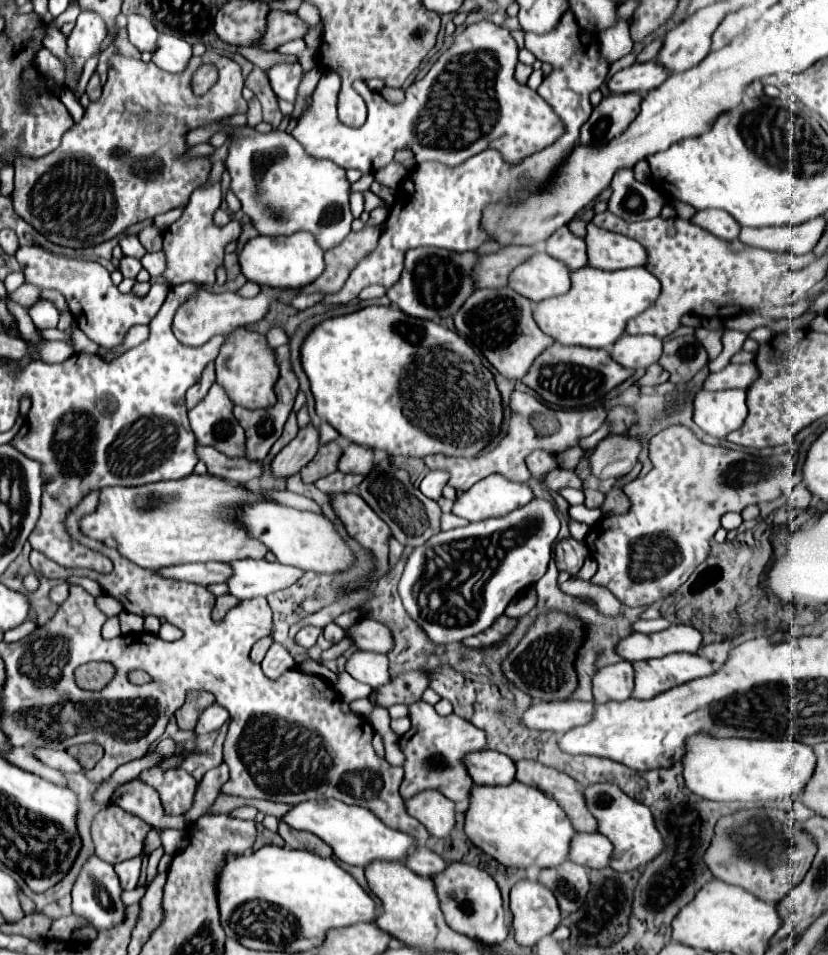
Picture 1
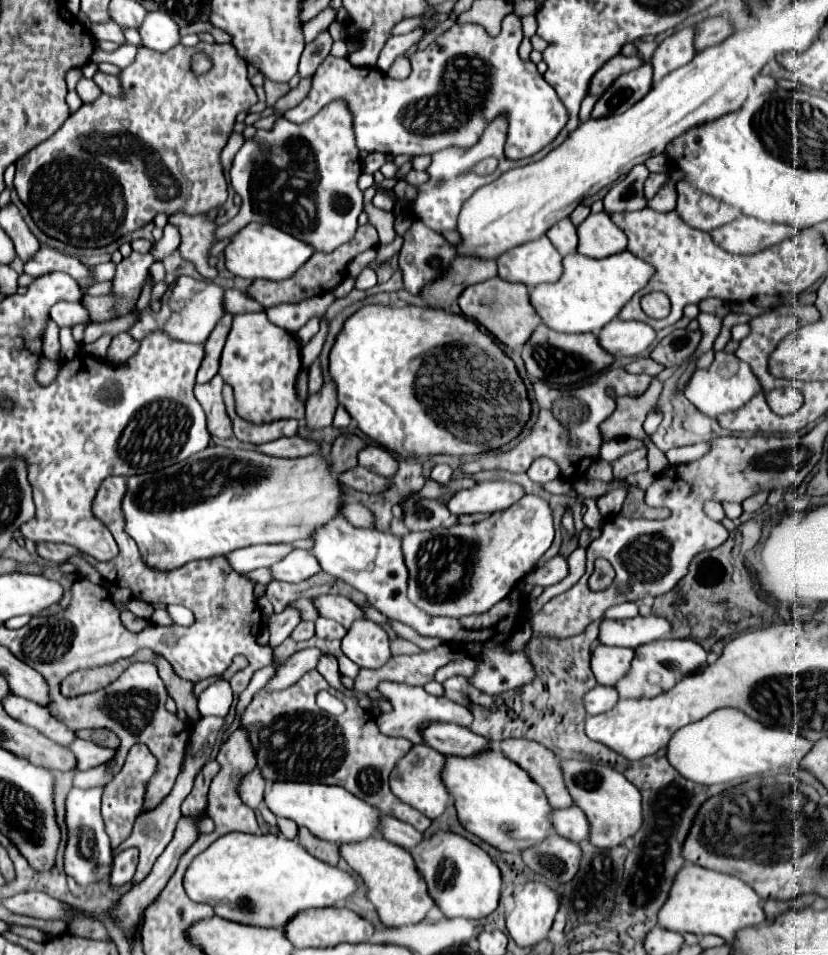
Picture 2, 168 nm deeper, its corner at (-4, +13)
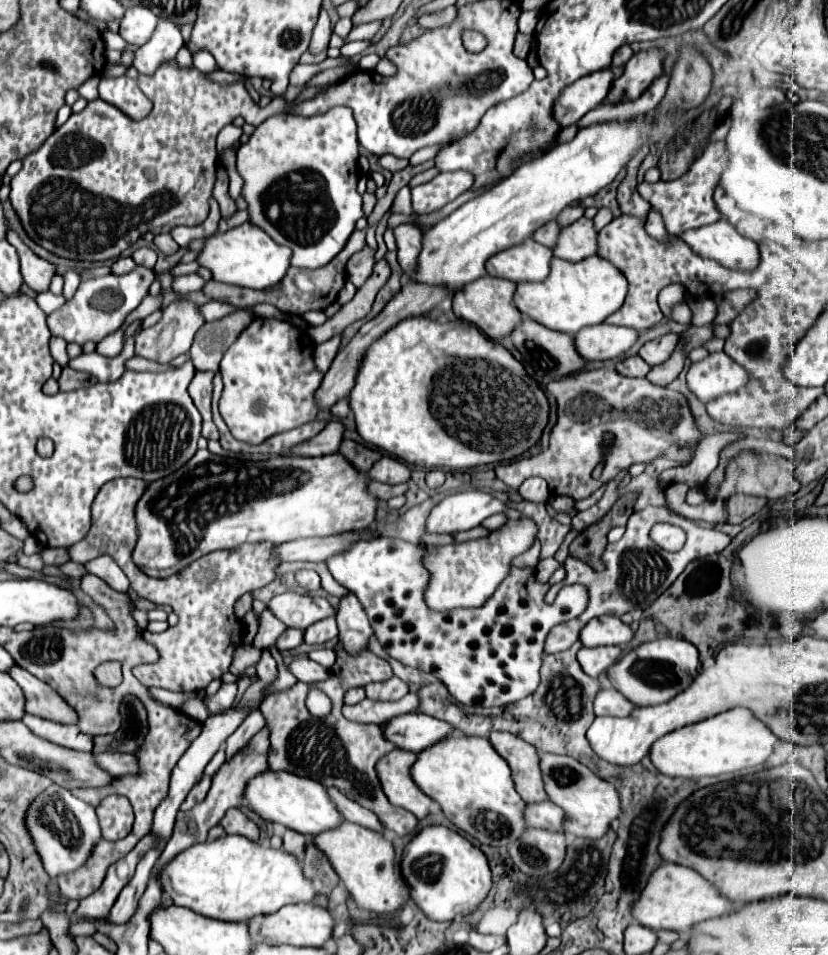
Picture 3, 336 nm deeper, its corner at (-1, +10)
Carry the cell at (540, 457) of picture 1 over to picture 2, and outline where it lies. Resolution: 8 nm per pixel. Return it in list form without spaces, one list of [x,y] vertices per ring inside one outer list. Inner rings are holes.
[[[541,456],[541,458],[533,460],[533,464],[531,464],[529,470],[527,470],[527,476],[529,476],[533,482],[545,484],[545,482],[549,482],[549,480],[559,478],[559,468],[557,468],[557,464],[553,464],[553,460]]]

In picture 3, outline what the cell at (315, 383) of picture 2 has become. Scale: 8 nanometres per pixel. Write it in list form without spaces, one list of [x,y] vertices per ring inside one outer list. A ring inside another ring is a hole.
[[[334,335],[332,339],[328,339],[328,341],[320,343],[320,345],[316,345],[314,361],[316,361],[316,367],[318,367],[322,373],[326,373],[326,371],[330,369],[330,363],[332,363],[332,359],[336,357],[336,353],[338,353],[338,349],[340,349],[340,339],[342,339],[342,335]]]

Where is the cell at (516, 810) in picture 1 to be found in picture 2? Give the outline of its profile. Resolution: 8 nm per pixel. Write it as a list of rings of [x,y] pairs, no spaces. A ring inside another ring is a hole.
[[[501,750],[471,758],[447,756],[441,778],[455,800],[461,826],[493,848],[501,852],[523,852],[553,834],[553,824],[549,824],[553,806],[549,804],[545,792]]]

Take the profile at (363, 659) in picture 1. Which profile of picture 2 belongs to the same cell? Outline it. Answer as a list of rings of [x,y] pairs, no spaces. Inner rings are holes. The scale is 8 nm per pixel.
[[[357,620],[343,638],[343,654],[359,668],[381,668],[391,658],[389,636],[371,620]]]

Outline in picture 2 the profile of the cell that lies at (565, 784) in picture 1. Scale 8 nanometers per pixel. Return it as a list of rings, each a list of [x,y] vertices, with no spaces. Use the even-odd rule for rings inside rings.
[[[511,738],[501,742],[501,752],[509,760],[519,764],[545,790],[549,804],[553,808],[573,806],[573,800],[561,776],[561,762],[555,758],[555,754],[549,748],[533,740]]]

